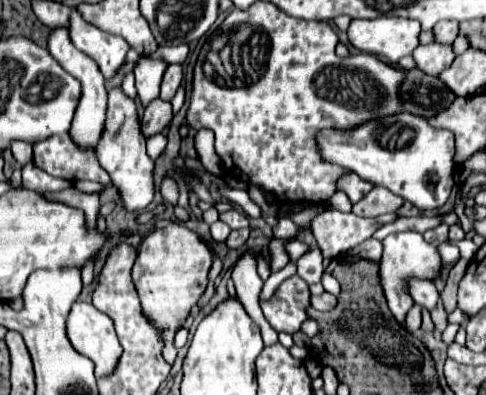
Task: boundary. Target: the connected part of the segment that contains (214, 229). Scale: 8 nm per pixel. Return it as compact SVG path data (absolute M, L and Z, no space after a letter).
M223 222L211 224L211 238L215 242L225 242L227 236L229 236L229 232L231 232L231 228L227 228L227 224L223 224Z

